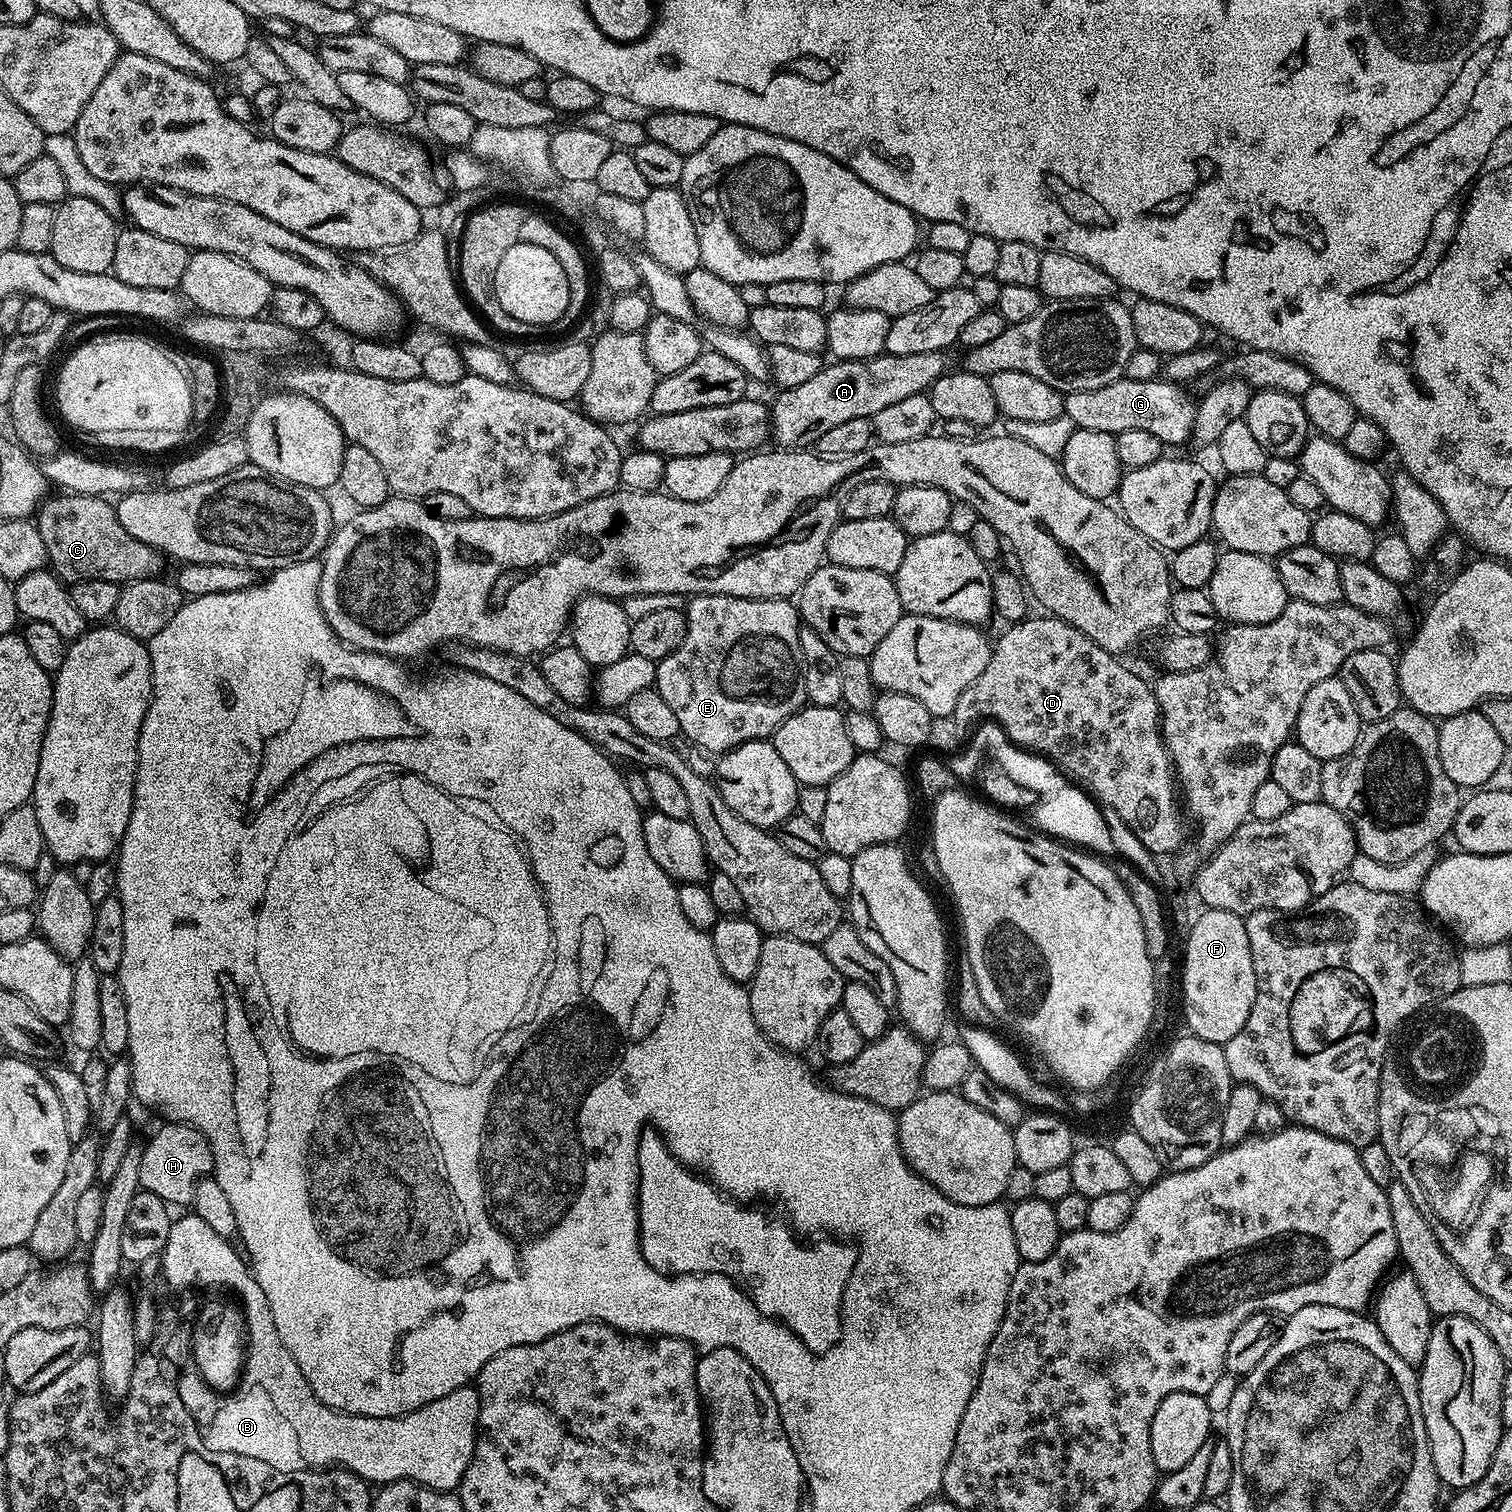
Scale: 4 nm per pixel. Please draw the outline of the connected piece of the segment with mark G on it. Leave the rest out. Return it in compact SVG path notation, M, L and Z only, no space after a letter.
M1121 378L1093 392L1065 395L1064 415L1071 418L1077 428L1113 434L1122 430L1147 430L1166 446L1184 444L1192 440L1198 405L1188 391L1187 387L1163 378L1148 381Z

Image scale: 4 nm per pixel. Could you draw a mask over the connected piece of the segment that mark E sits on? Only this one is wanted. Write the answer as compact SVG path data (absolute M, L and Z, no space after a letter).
M693 596L687 604L688 634L674 654L657 663L654 685L678 717L683 739L723 754L751 740L771 737L783 720L806 704L800 669L802 621L797 605L788 598L751 600L737 596Z

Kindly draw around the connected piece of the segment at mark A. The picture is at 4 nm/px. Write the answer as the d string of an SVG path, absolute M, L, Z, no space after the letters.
M931 352L930 354L890 355L883 353L868 360L833 361L825 365L818 374L810 378L805 385L796 386L779 391L775 402L771 403L773 439L778 440L781 447L798 450L815 445L822 435L831 427L846 422L854 417L870 418L891 403L902 402L912 394L925 393L936 379L947 371L949 367L947 353Z

